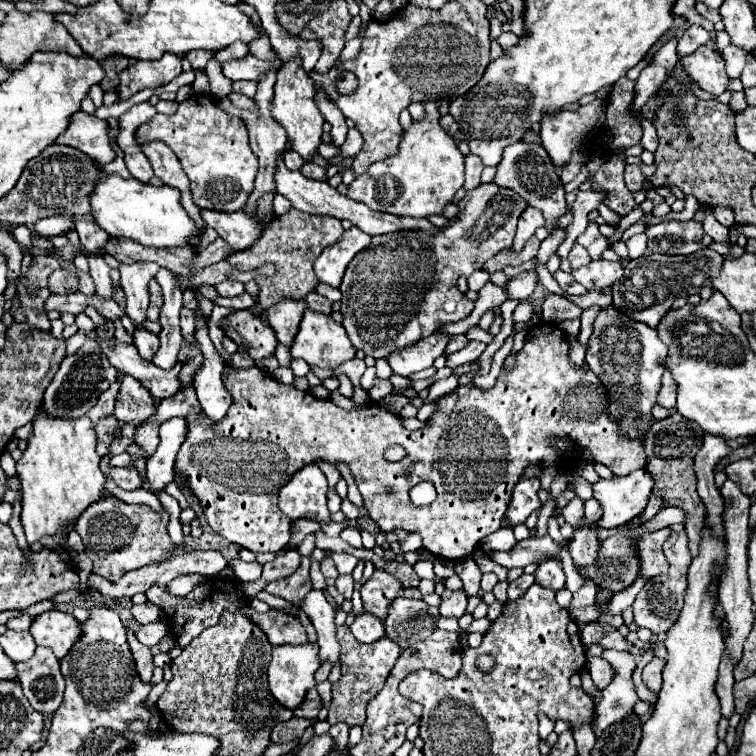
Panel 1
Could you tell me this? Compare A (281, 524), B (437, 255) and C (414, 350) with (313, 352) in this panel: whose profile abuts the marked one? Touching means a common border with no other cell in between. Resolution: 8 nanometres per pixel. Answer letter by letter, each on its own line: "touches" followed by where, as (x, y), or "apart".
A: apart
B: touches (348, 337)
C: apart

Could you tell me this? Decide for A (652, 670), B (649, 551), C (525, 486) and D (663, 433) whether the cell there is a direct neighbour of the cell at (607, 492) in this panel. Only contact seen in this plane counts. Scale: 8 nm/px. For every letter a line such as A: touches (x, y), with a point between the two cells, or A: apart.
A: apart
B: apart
C: apart
D: touches (652, 479)

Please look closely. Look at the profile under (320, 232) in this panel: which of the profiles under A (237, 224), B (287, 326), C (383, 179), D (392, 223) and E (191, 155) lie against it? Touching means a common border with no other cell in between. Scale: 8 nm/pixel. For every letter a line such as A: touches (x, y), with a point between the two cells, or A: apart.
A: touches (253, 245)
B: touches (283, 298)
C: apart
D: touches (317, 214)
E: apart

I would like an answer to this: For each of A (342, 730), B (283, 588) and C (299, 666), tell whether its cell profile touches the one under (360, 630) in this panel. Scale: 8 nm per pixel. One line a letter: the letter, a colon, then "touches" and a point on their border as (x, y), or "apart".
A: apart
B: apart
C: apart

